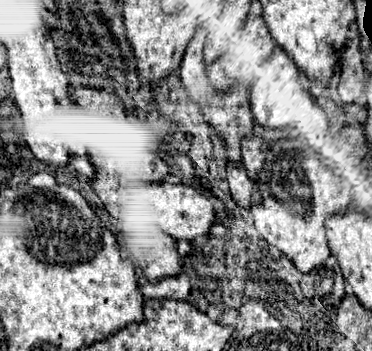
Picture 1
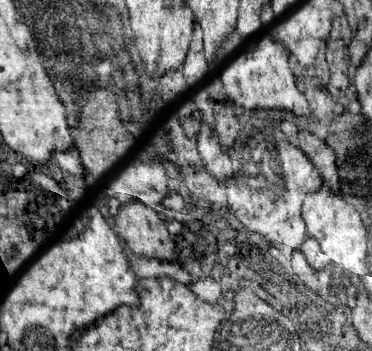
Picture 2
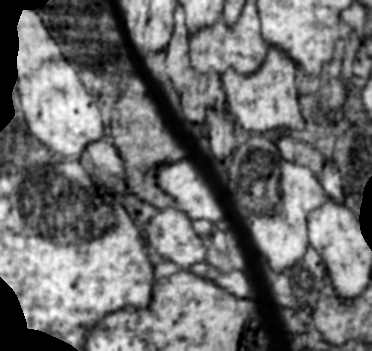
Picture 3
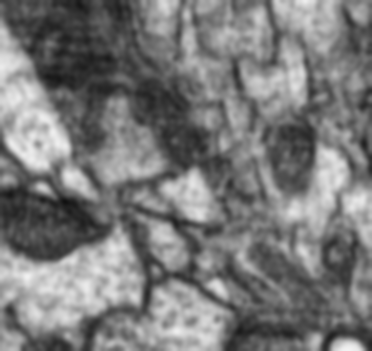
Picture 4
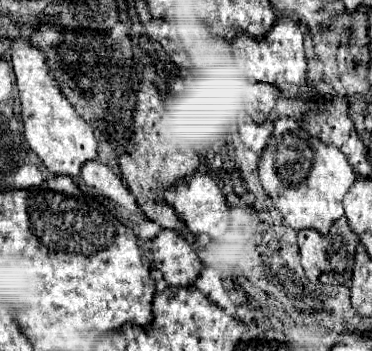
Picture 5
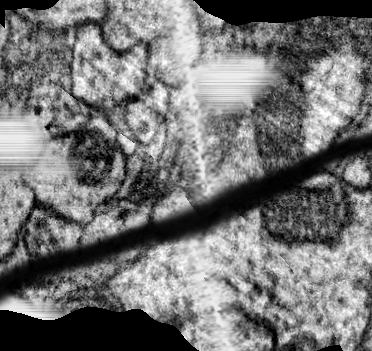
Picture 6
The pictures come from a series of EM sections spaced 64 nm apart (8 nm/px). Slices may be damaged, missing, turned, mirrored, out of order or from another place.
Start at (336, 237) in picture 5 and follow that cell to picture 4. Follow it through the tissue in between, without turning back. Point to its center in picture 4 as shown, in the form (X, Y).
(333, 257)

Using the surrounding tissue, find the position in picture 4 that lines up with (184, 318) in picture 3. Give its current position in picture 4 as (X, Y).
(172, 319)

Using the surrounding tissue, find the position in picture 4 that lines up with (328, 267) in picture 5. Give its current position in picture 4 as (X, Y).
(325, 258)

